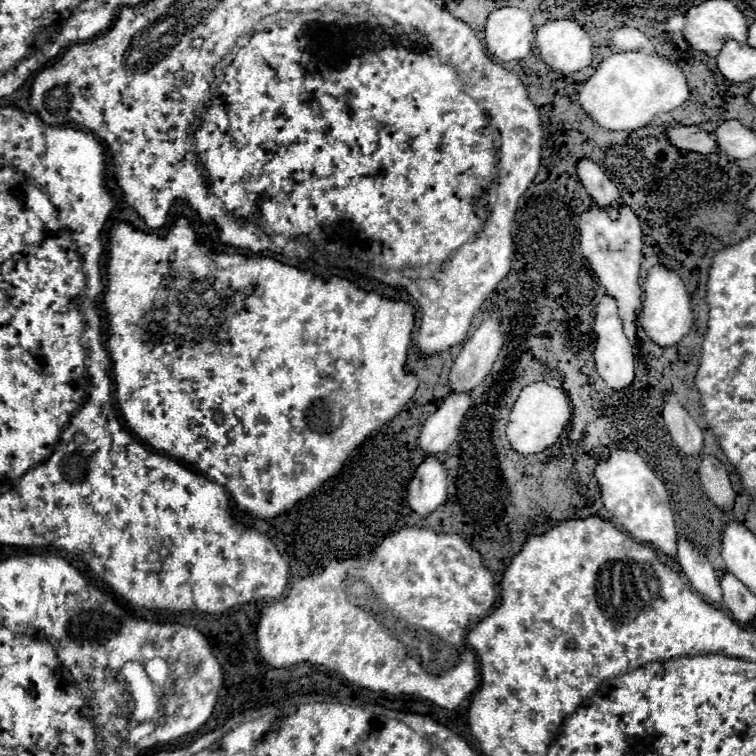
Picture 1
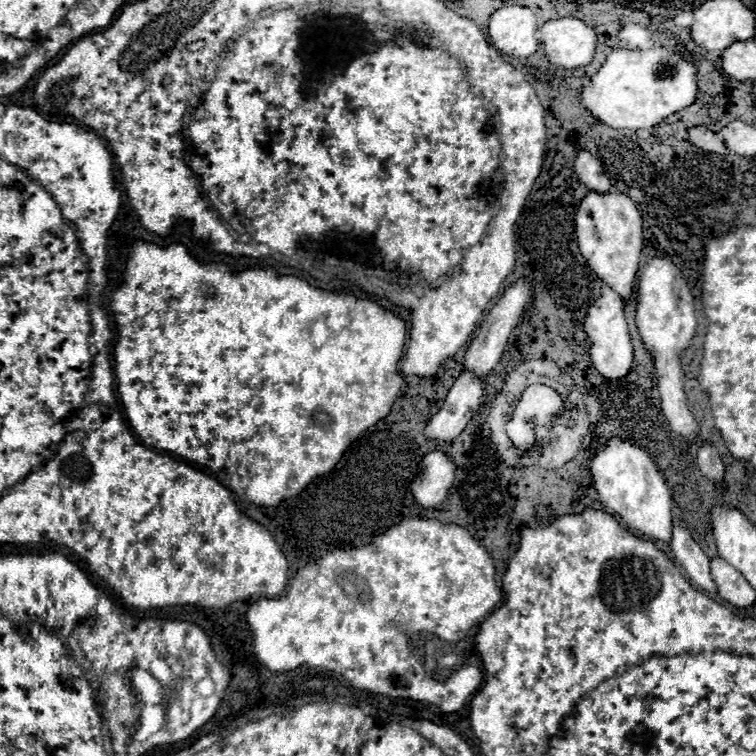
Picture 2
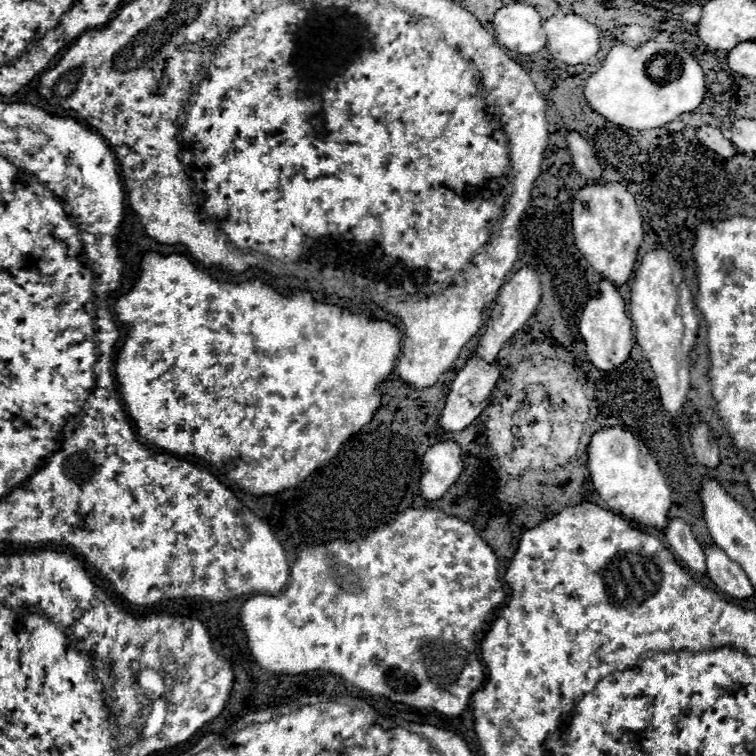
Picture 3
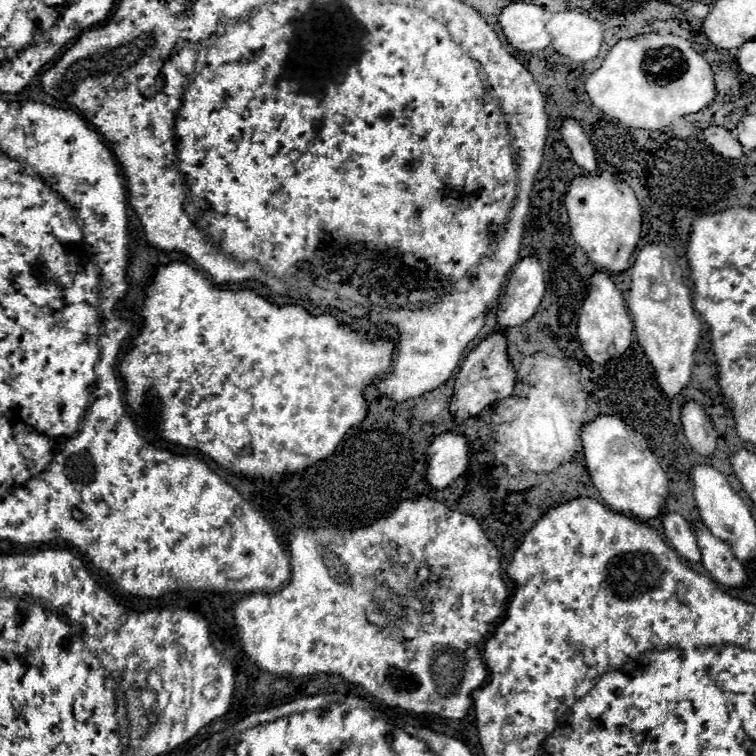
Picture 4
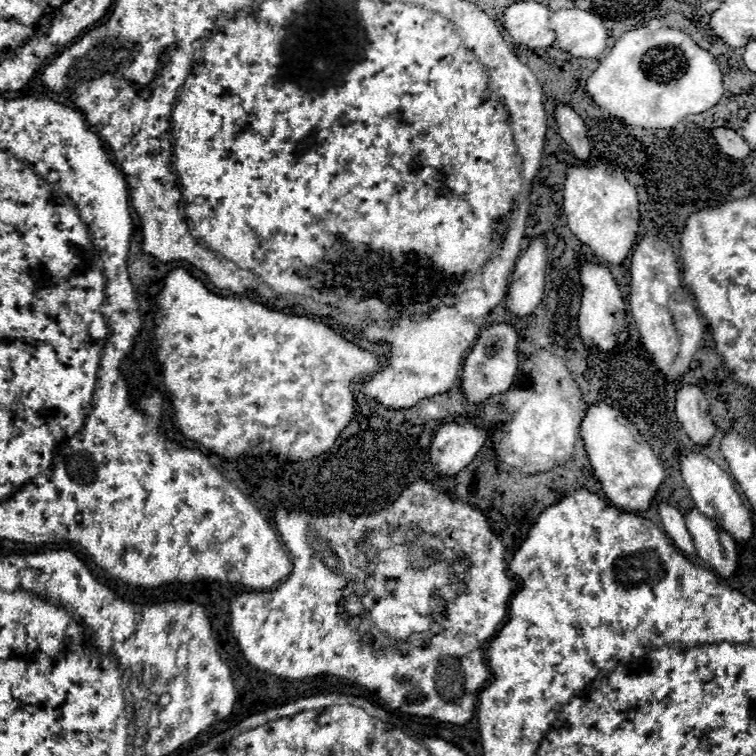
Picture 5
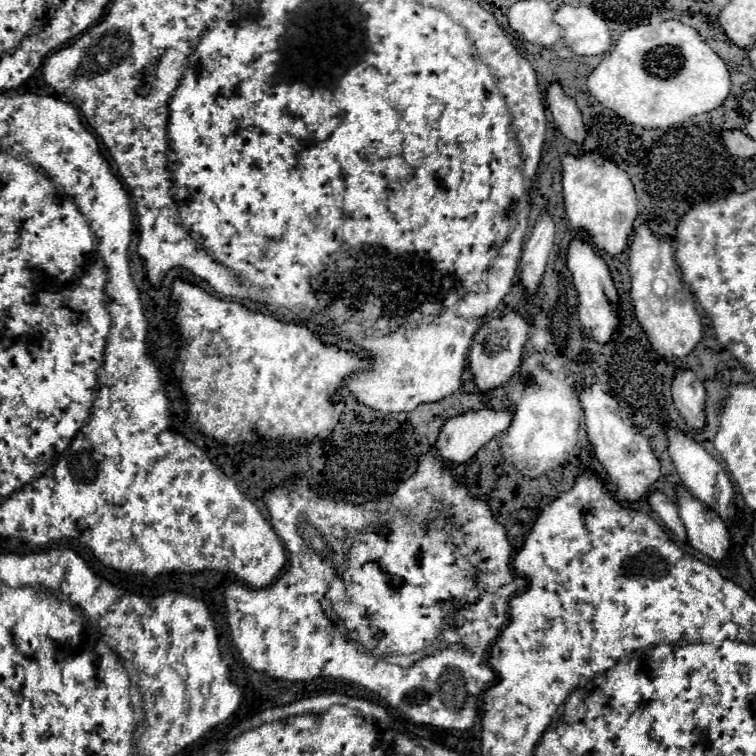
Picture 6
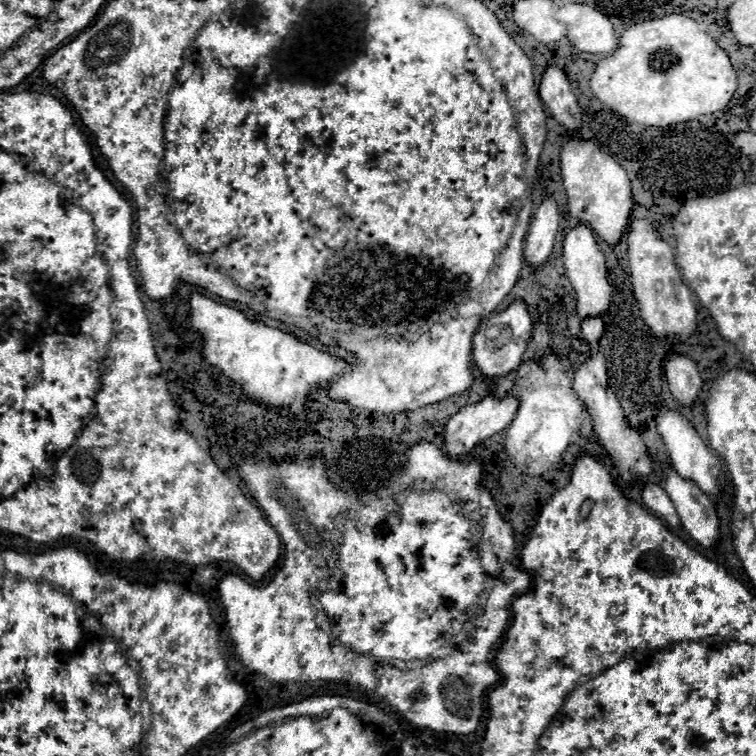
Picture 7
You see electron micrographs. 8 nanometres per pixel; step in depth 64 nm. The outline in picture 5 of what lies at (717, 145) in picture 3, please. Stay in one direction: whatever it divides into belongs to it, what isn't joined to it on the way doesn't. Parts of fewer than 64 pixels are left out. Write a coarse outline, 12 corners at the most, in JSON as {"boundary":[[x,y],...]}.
{"boundary":[[712,128],[720,150],[732,158],[750,154],[748,142],[728,128]]}

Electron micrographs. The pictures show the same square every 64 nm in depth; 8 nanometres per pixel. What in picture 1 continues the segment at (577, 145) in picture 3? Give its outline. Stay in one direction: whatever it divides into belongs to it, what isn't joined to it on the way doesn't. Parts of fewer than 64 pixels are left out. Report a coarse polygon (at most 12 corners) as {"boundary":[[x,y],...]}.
{"boundary":[[588,158],[578,162],[578,176],[588,196],[618,218],[618,188]]}

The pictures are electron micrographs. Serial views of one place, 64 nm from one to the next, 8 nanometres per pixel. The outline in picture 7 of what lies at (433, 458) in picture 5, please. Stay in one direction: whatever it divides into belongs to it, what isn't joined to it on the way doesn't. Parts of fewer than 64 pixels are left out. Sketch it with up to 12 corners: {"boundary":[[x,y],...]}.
{"boundary":[[486,396],[446,422],[450,458],[510,426],[516,398]]}

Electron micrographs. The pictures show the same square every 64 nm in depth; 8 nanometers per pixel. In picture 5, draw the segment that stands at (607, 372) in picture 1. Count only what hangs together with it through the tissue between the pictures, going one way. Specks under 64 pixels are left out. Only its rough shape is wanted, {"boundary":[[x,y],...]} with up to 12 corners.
{"boundary":[[582,264],[578,334],[610,352],[630,338],[610,270]]}

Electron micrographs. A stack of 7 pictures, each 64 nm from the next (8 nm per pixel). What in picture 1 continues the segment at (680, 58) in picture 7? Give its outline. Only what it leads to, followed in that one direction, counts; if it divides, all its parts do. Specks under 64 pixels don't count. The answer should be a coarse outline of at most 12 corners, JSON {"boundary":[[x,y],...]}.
{"boundary":[[610,56],[578,102],[598,126],[646,126],[682,106],[686,76],[660,56]]}

